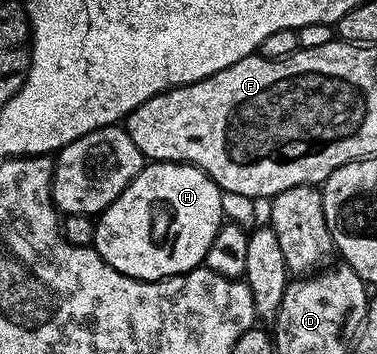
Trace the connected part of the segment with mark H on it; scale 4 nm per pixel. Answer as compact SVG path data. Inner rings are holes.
M153 161L144 164L143 170L125 187L125 191L109 208L98 214L95 221L93 247L117 271L139 281L161 281L188 273L203 265L209 251L209 243L225 224L221 199L223 193L218 185L196 165L177 161Z

